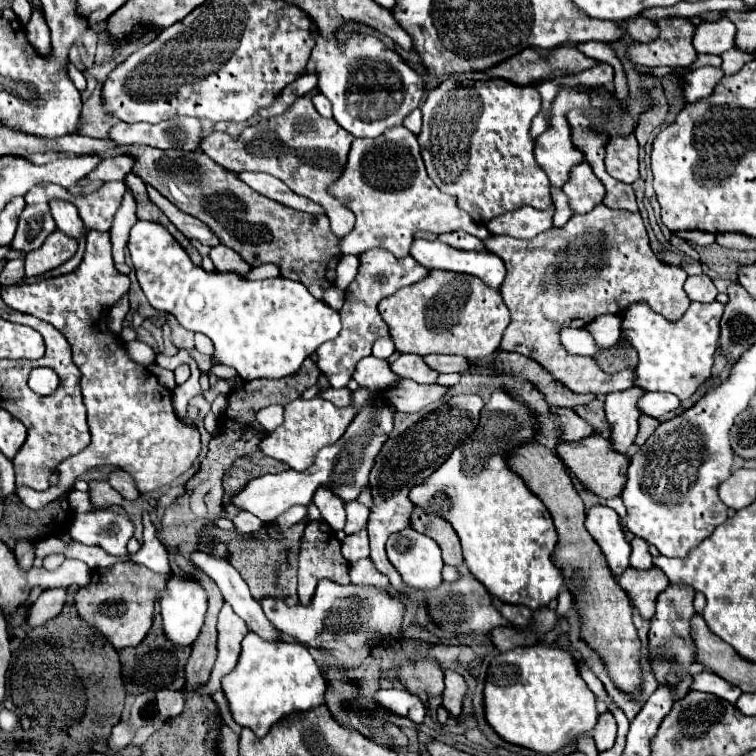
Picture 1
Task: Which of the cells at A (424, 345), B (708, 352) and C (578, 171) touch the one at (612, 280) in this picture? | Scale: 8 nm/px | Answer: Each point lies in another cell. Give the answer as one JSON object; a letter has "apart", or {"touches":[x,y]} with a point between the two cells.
{"A":{"touches":[509,315]},"B":{"touches":[657,311]},"C":{"touches":[588,211]}}

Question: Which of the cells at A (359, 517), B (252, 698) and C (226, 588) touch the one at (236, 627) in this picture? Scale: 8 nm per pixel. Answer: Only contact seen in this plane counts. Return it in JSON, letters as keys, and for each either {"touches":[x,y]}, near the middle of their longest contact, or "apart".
{"A":"apart","B":{"touches":[236,660]},"C":{"touches":[238,615]}}

